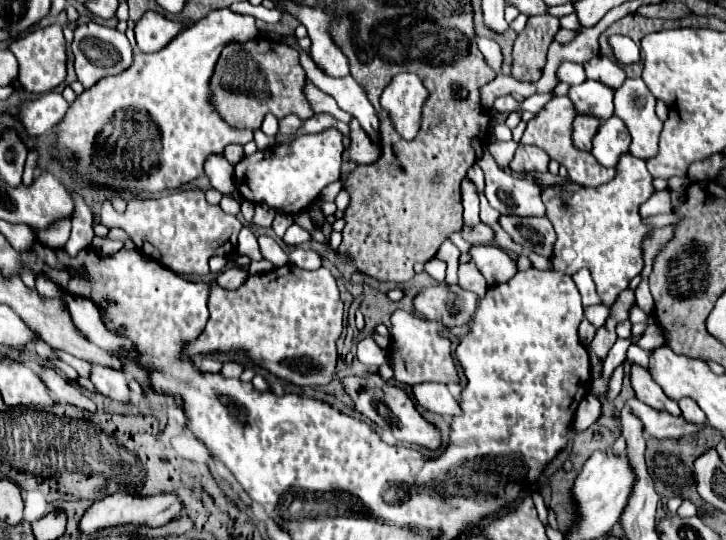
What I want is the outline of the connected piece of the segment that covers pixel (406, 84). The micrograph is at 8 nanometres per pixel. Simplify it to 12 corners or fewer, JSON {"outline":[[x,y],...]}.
{"outline":[[397,75],[382,107],[406,140],[416,137],[428,91],[417,75]]}

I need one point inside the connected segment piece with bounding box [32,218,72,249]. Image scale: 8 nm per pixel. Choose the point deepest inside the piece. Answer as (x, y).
(56, 236)

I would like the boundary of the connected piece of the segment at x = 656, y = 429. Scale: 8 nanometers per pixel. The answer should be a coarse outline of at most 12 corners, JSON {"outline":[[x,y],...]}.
{"outline":[[636,397],[630,407],[658,439],[692,437],[704,425],[656,411]]}

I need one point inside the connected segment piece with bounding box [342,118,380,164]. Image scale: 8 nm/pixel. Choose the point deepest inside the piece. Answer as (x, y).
(361, 150)

